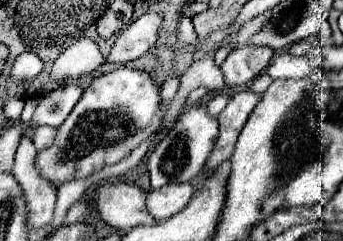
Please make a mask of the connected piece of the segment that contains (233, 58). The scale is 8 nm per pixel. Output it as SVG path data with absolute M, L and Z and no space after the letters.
M239 47L233 49L221 65L225 85L237 87L255 79L271 61L273 53L269 47Z

